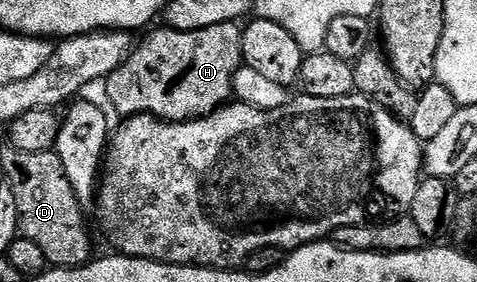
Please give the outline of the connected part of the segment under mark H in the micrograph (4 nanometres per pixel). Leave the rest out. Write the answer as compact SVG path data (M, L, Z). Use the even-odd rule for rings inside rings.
M237 21L216 23L216 27L204 27L200 31L180 31L161 27L155 33L147 32L142 42L135 44L130 56L120 67L116 67L105 78L112 107L116 107L119 118L134 117L137 113L150 113L162 121L194 121L197 117L207 117L221 109L234 97L234 76L241 69L242 30Z

